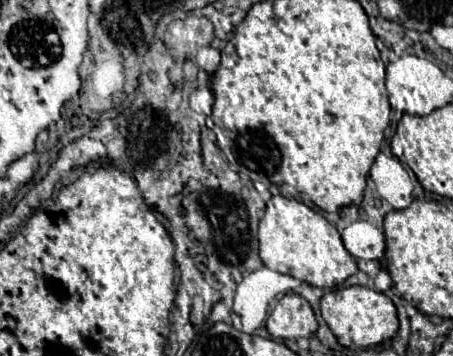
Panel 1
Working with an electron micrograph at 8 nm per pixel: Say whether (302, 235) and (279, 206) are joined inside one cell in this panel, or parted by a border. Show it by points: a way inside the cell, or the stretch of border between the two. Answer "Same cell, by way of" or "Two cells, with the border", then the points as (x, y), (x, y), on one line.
Same cell, by way of (290, 221)

